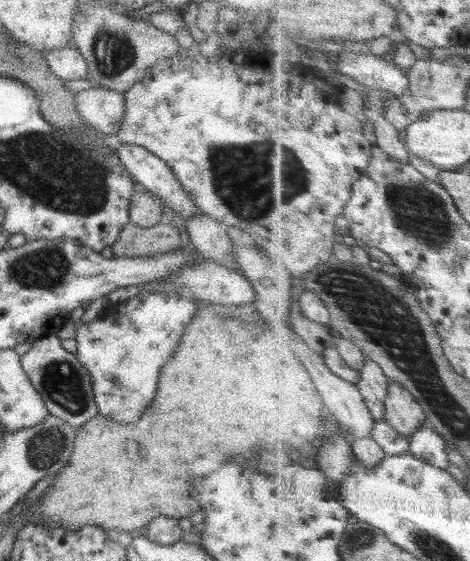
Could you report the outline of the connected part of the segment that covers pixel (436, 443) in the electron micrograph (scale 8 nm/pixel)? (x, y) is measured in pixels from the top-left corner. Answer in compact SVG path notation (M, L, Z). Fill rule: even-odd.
M425 425L412 436L410 453L440 468L450 468L448 441L431 425Z

